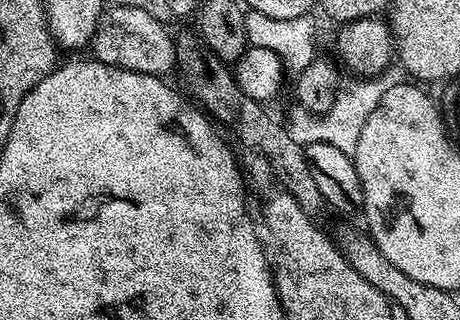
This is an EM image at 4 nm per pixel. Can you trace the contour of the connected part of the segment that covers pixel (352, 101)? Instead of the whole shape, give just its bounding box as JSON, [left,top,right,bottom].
[286,69,398,156]

